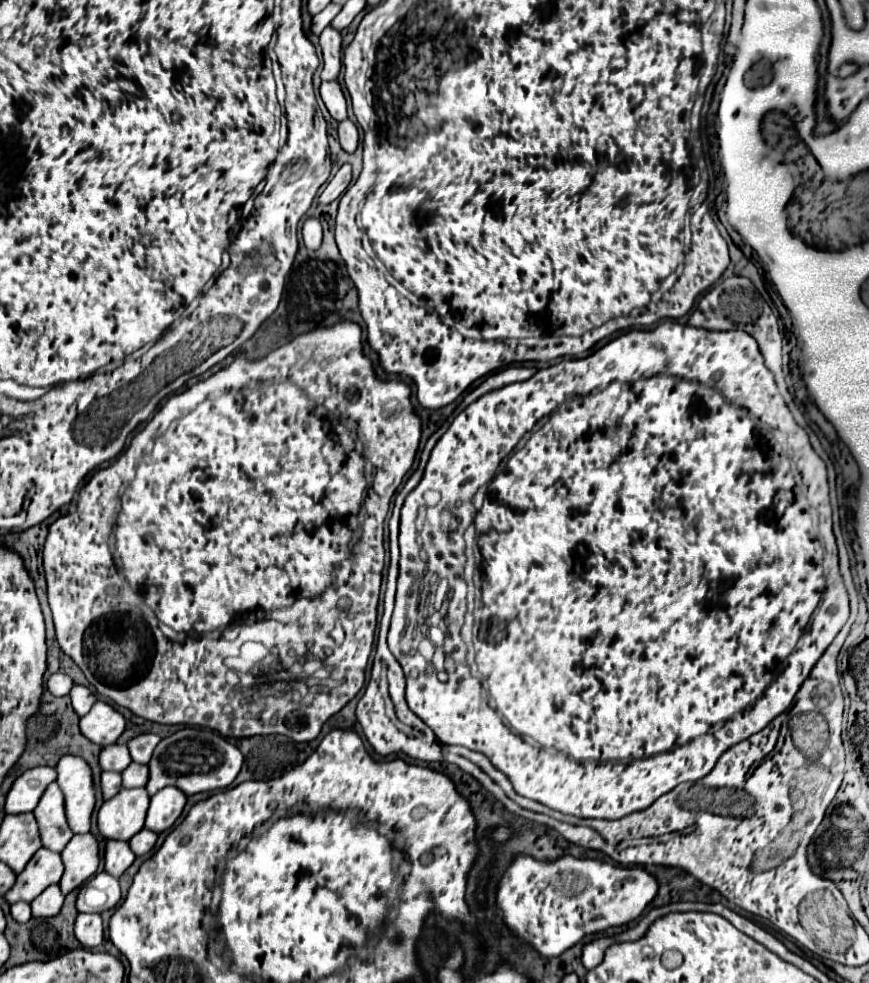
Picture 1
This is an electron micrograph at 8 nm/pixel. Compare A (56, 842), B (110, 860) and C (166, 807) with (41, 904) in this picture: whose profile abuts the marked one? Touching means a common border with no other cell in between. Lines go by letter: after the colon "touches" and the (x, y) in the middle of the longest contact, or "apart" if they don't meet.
A: apart
B: apart
C: apart

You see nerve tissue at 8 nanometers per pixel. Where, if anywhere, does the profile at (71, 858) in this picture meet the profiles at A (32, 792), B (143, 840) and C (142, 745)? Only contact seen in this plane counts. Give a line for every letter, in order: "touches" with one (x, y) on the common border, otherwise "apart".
A: apart
B: apart
C: apart

